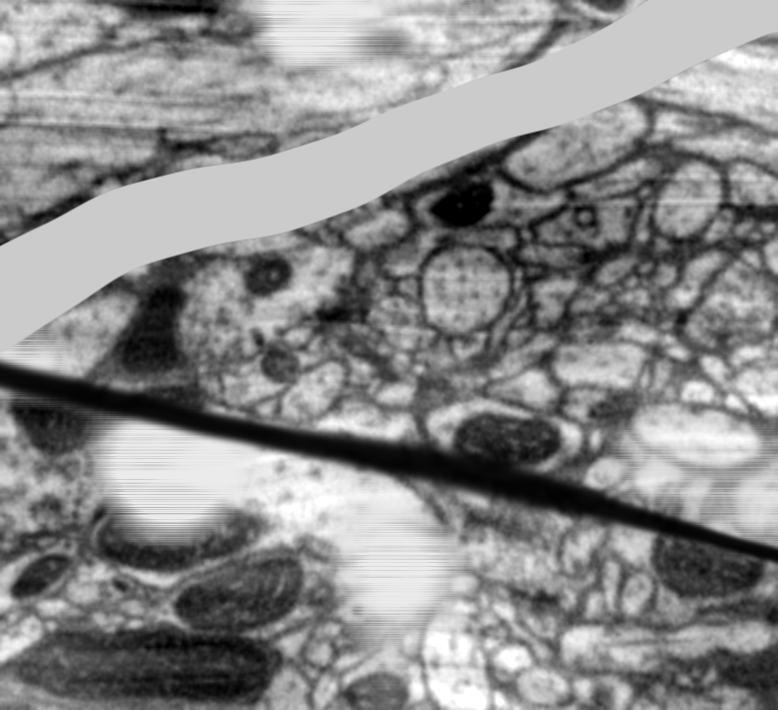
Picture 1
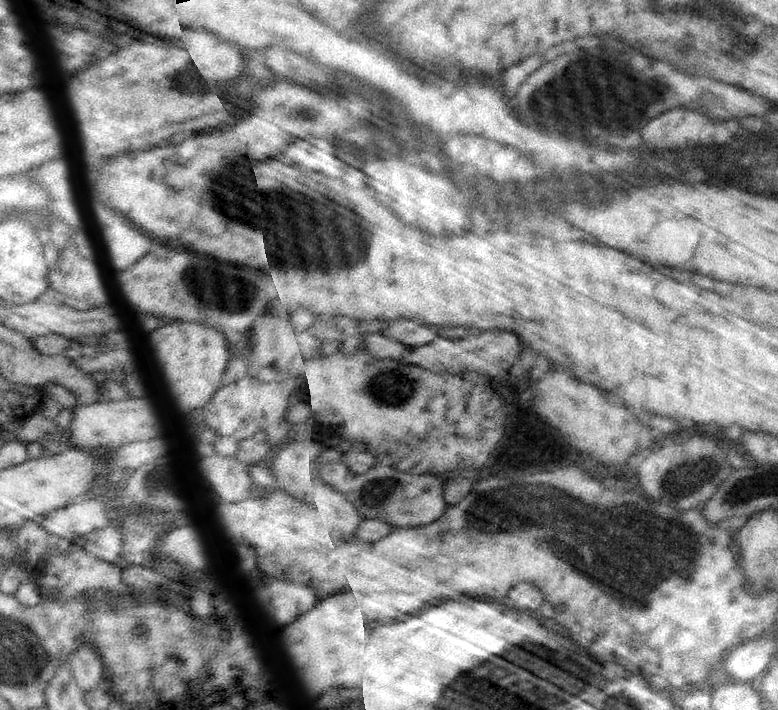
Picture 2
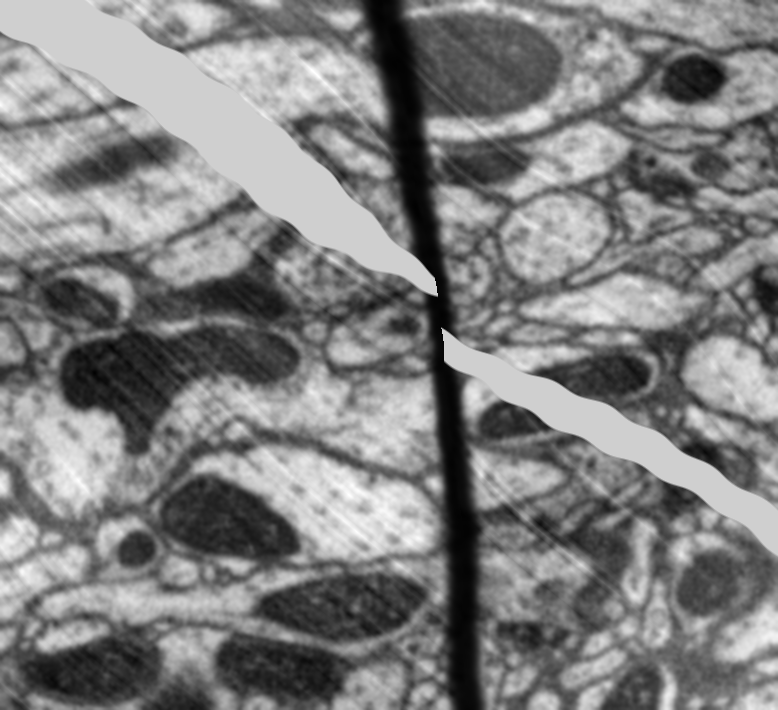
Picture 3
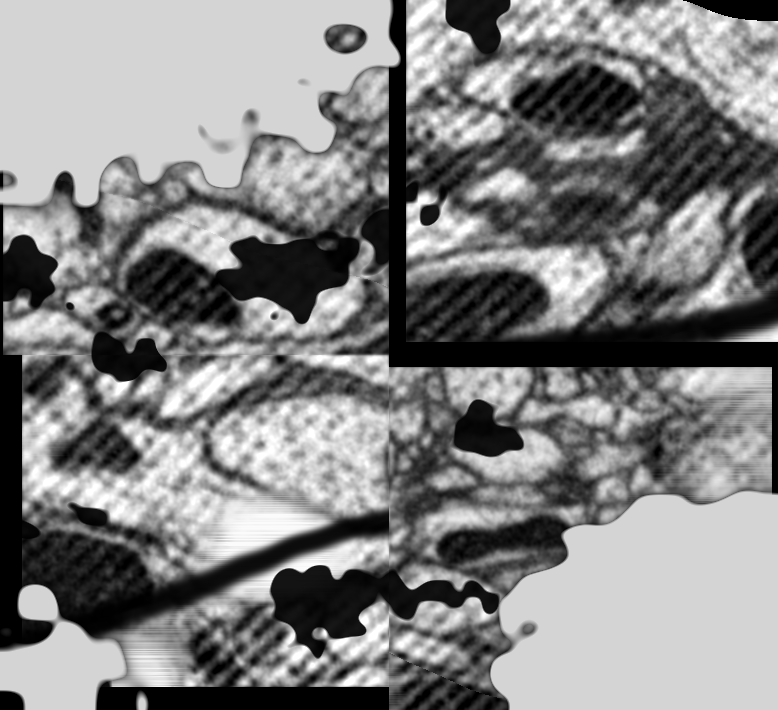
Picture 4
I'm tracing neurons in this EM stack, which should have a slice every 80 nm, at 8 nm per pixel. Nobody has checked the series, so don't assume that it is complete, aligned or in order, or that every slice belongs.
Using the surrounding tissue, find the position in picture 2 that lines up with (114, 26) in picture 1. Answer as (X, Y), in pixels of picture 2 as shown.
(550, 214)

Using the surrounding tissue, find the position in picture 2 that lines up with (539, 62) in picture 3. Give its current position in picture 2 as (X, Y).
(214, 190)

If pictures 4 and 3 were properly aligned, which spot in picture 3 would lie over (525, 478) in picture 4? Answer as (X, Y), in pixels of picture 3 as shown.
(594, 324)

